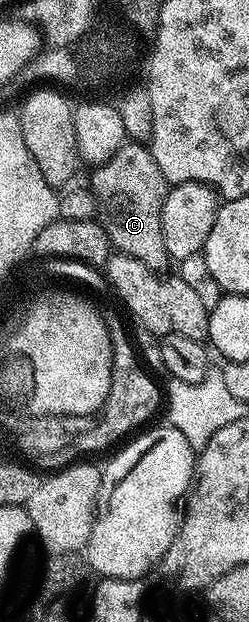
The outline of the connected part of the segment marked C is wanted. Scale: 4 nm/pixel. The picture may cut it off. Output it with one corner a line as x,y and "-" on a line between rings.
132,141
126,142
107,160
96,168
91,190
97,196
96,218
109,237
109,242
120,254
141,261
154,273
165,273
171,266
167,245
163,245
163,201
167,184
155,157
148,146

